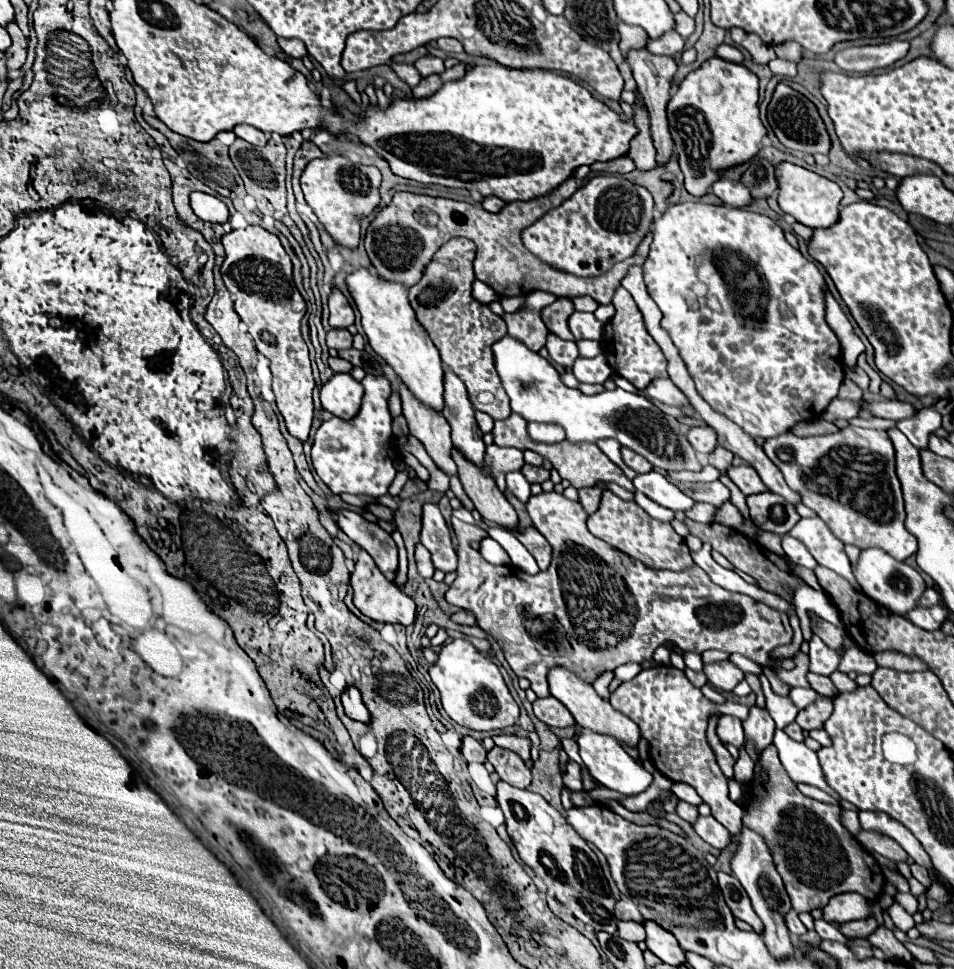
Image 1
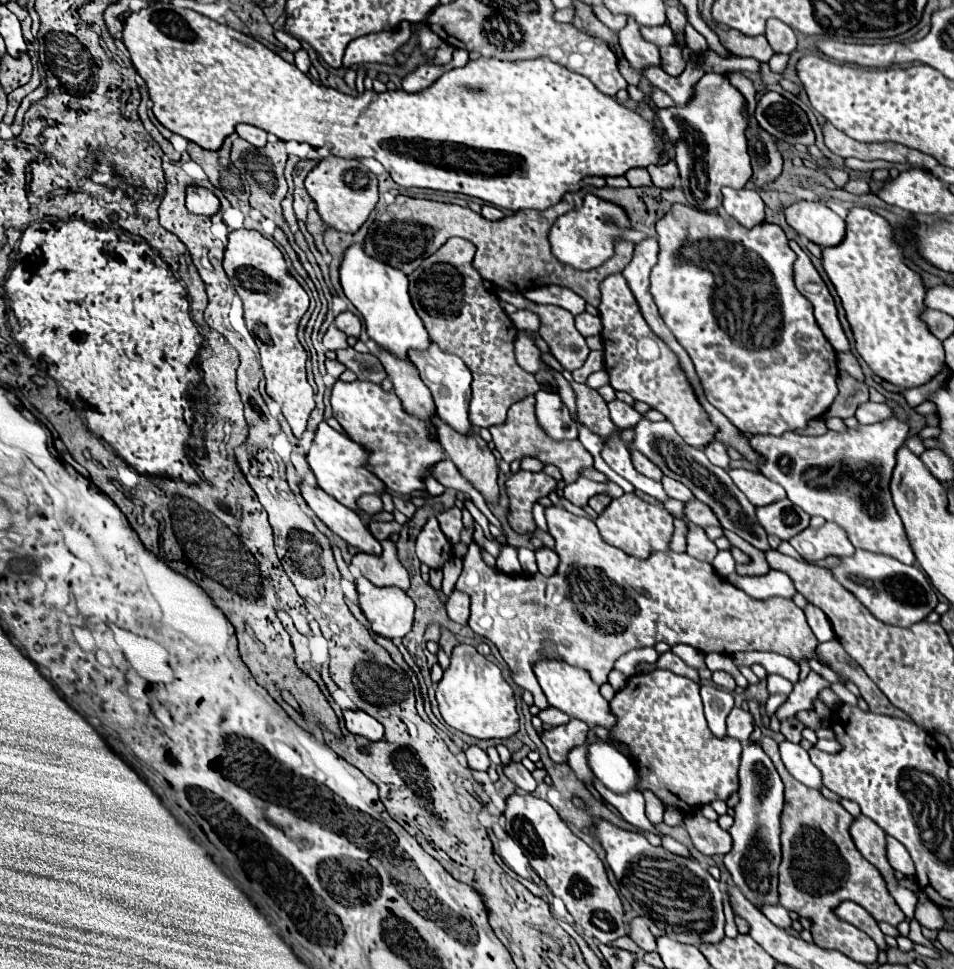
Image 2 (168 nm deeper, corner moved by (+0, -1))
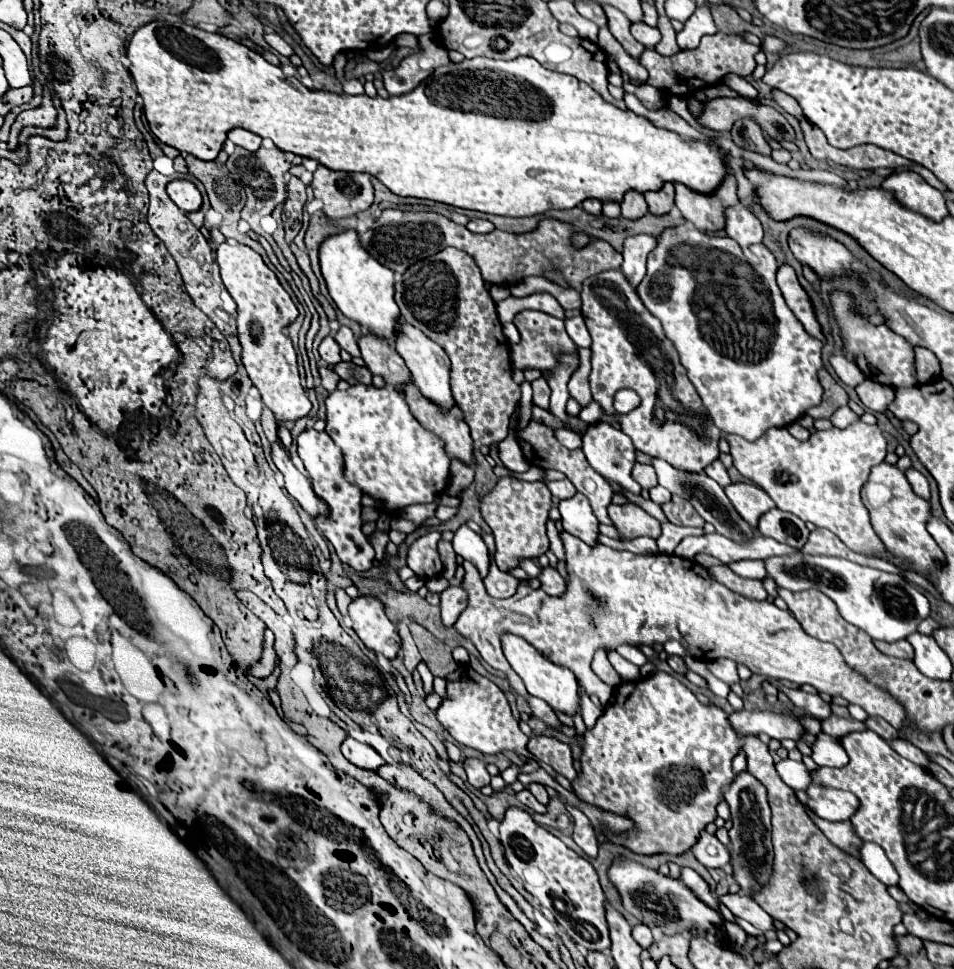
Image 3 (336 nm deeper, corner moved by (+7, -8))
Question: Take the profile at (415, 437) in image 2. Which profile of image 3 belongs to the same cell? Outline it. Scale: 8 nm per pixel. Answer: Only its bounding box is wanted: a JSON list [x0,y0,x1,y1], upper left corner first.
[325,384,449,512]

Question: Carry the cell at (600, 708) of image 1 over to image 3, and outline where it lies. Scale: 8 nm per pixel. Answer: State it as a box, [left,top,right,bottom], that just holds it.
[501,634,581,716]

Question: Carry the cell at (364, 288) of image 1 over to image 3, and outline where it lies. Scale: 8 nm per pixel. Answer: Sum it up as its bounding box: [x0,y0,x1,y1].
[319,230,401,344]

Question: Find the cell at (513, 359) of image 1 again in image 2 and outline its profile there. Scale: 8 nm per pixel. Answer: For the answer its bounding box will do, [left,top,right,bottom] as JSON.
[634,417,770,551]

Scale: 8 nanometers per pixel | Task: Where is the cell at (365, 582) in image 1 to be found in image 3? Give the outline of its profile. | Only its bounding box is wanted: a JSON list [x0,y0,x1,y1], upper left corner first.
[349,596,401,658]

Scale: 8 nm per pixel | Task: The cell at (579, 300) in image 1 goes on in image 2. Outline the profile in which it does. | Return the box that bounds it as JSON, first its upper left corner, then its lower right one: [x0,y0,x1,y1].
[524,285,586,315]

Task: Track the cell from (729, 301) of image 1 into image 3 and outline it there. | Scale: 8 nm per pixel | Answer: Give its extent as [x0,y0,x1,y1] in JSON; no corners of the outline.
[637,226,823,440]

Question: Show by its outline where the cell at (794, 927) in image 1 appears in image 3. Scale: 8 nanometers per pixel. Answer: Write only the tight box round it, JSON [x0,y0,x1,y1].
[719,894,773,932]

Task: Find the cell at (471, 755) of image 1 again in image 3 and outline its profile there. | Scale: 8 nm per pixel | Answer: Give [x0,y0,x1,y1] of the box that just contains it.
[463,758,489,788]

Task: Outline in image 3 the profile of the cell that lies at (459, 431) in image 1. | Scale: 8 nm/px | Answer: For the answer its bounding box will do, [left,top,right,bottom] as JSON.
[397,322,455,414]

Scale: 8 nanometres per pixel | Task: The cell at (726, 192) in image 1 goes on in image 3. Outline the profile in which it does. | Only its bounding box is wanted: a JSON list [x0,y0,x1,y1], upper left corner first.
[725,204,763,248]

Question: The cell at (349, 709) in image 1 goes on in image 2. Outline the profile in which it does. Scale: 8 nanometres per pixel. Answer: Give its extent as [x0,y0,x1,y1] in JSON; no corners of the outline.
[344,711,384,741]

